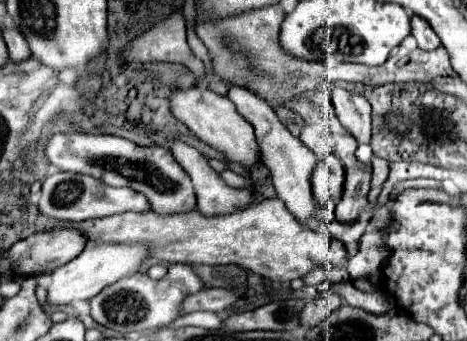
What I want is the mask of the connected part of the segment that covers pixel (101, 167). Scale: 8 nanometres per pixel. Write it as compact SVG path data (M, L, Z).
M74 132L54 134L46 144L46 156L58 170L88 174L112 186L134 188L150 200L152 210L158 214L178 214L196 208L196 192L190 176L172 158L172 152L162 146L144 148L120 136Z

